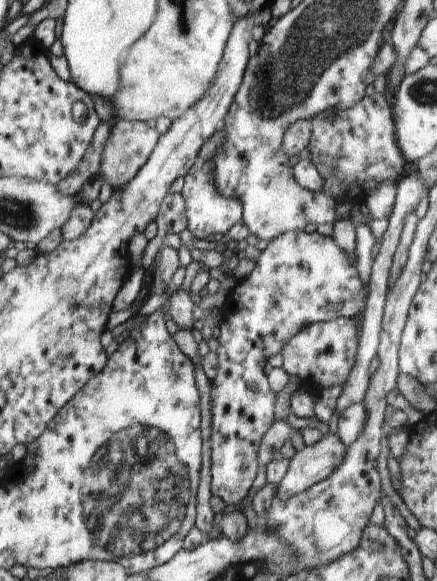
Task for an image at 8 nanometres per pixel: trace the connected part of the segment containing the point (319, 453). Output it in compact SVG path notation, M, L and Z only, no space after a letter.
M328 433L314 446L296 452L288 472L275 486L275 498L288 500L328 478L342 464L346 450L337 434Z

